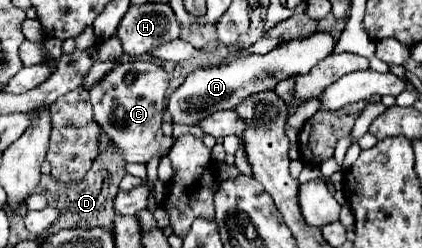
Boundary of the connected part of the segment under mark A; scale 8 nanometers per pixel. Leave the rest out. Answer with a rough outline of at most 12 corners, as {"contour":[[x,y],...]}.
{"contour":[[329,33],[197,69],[171,95],[195,125],[331,55]]}

